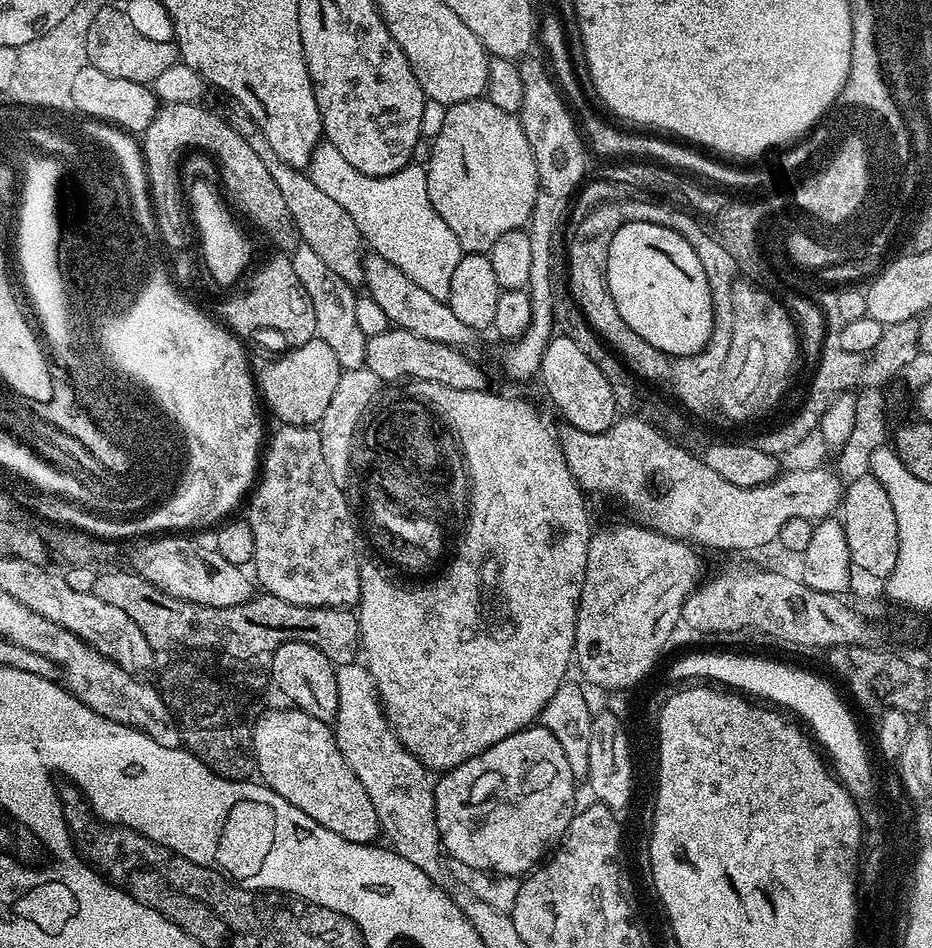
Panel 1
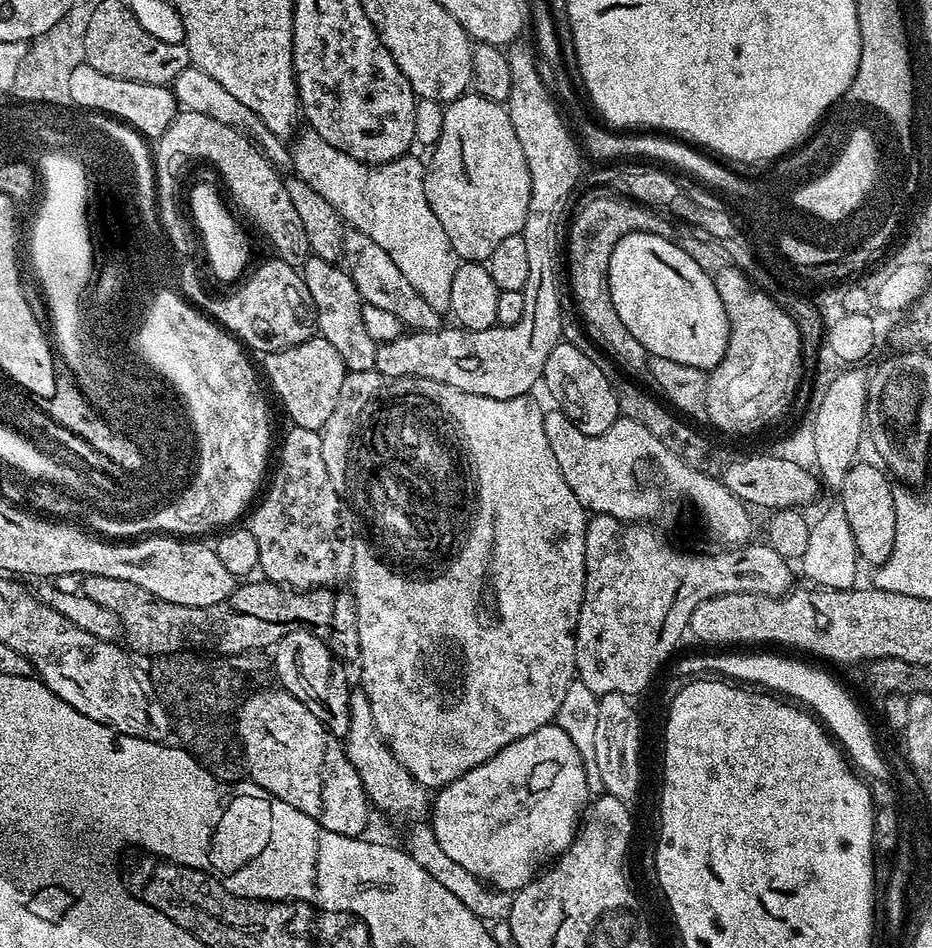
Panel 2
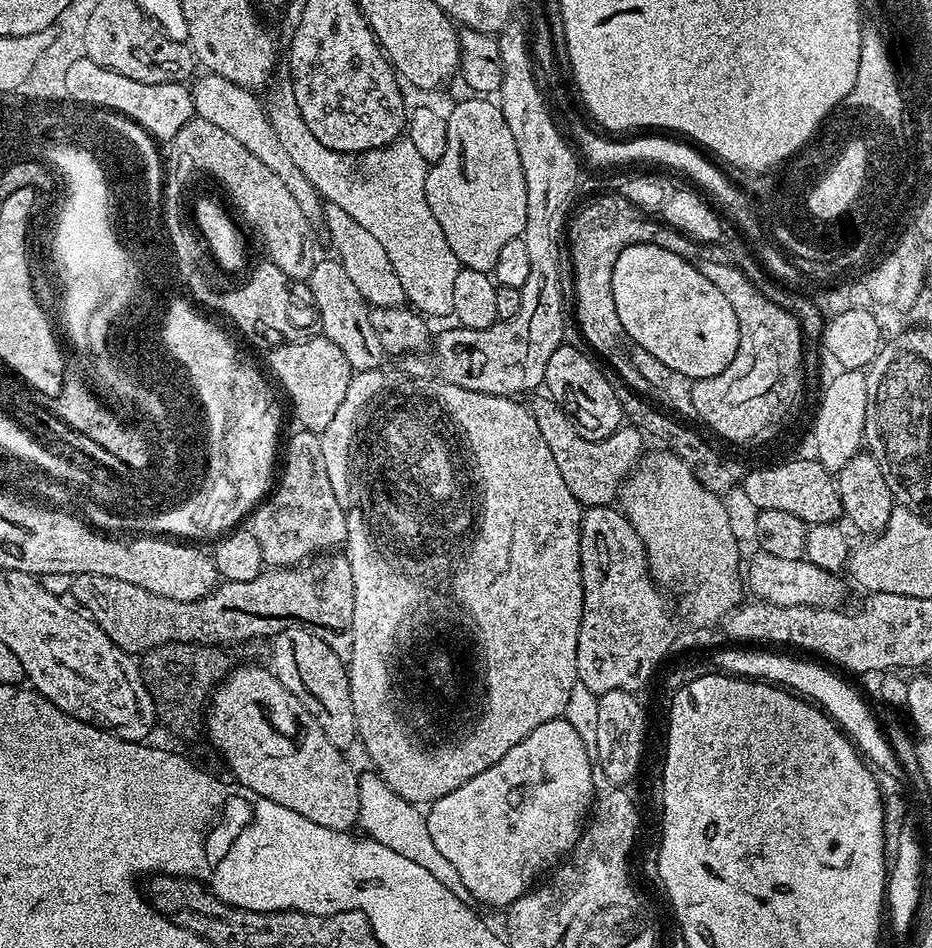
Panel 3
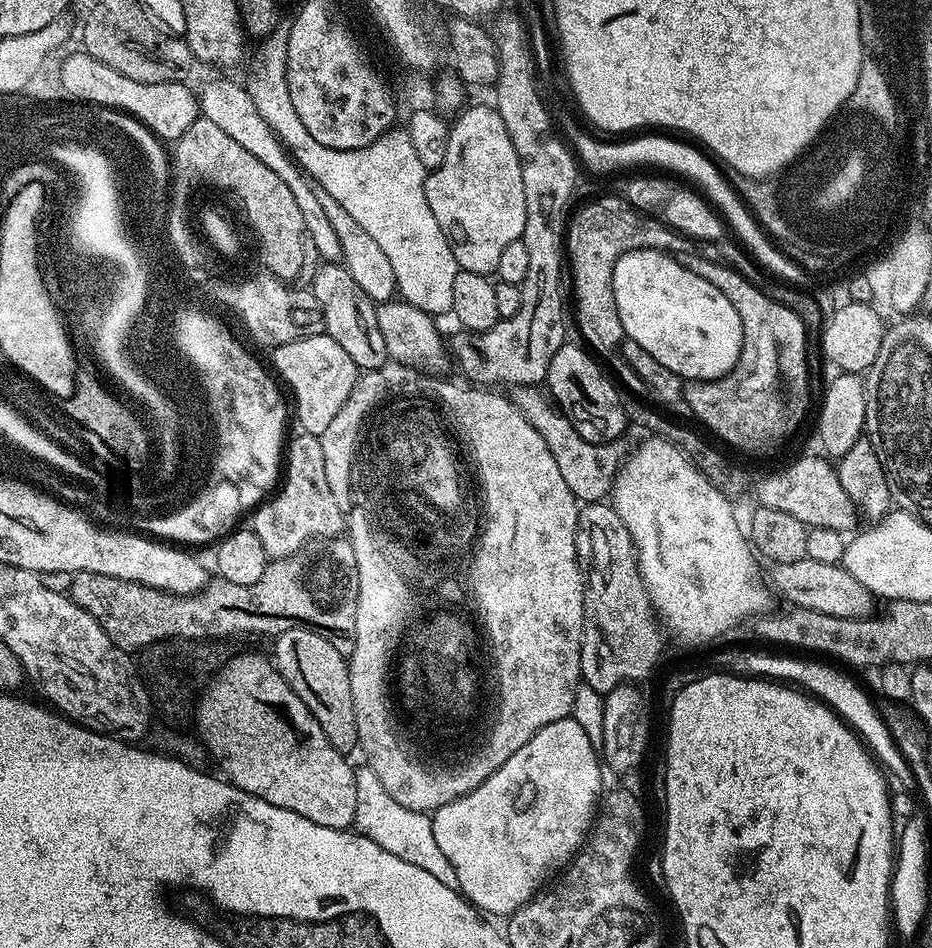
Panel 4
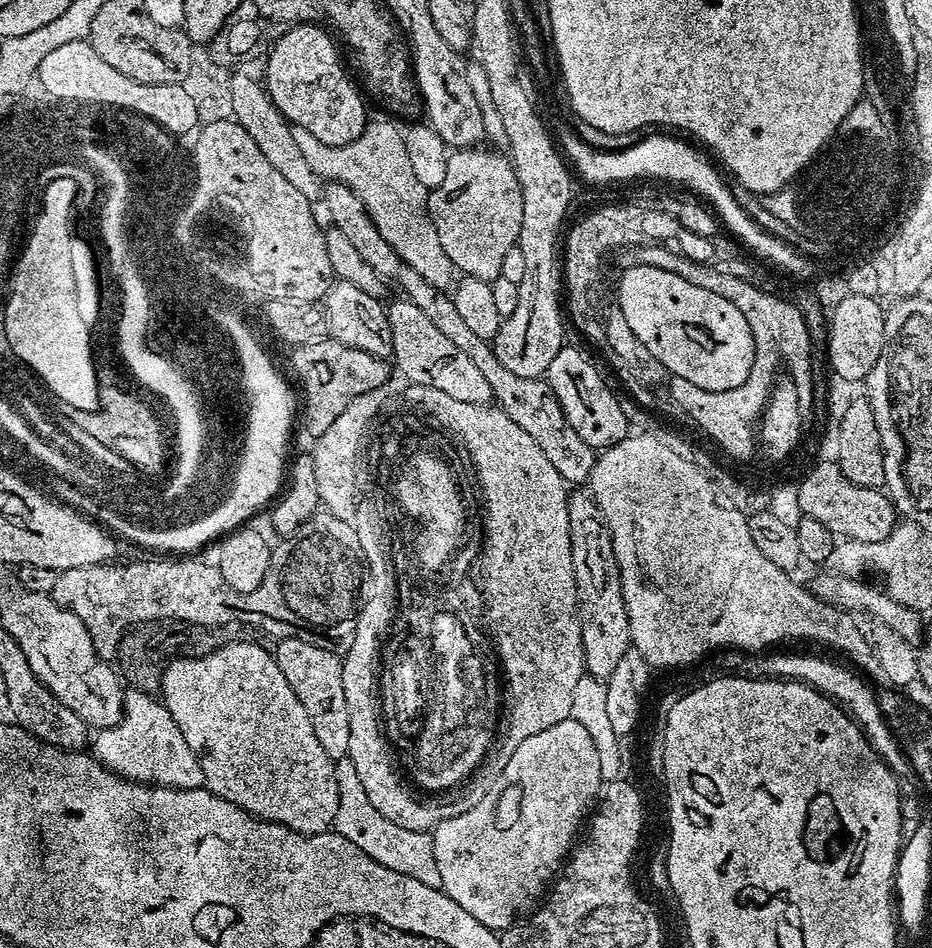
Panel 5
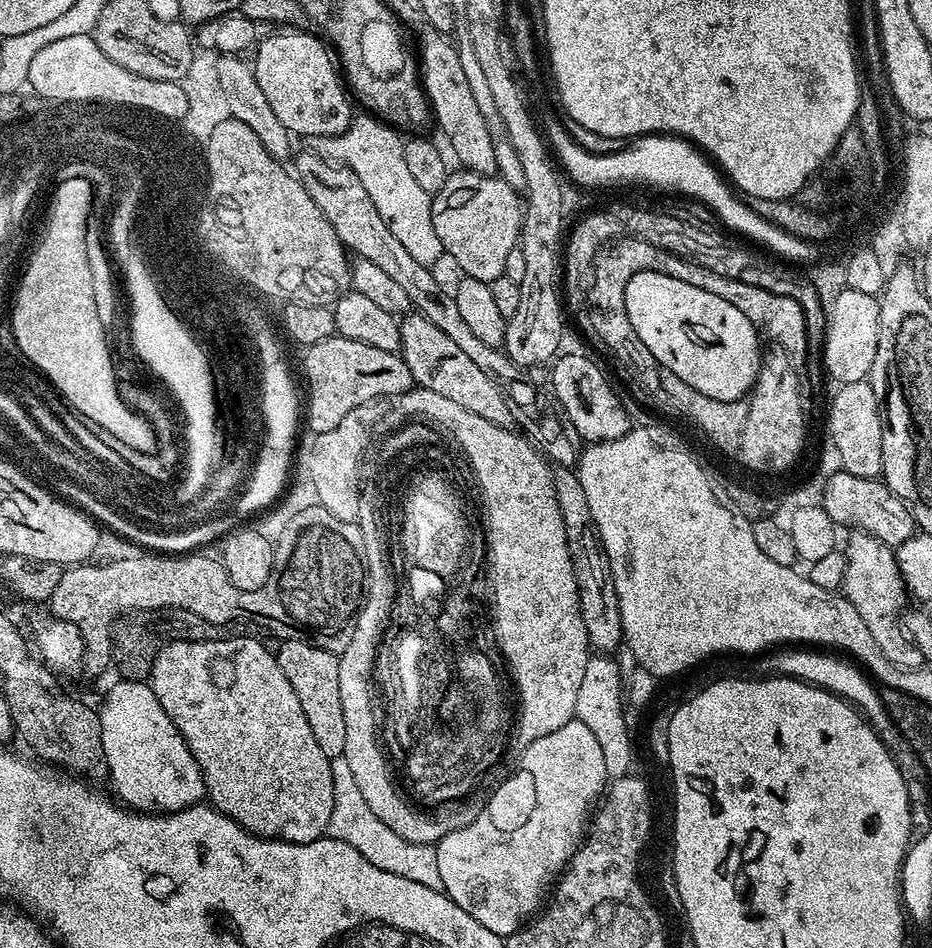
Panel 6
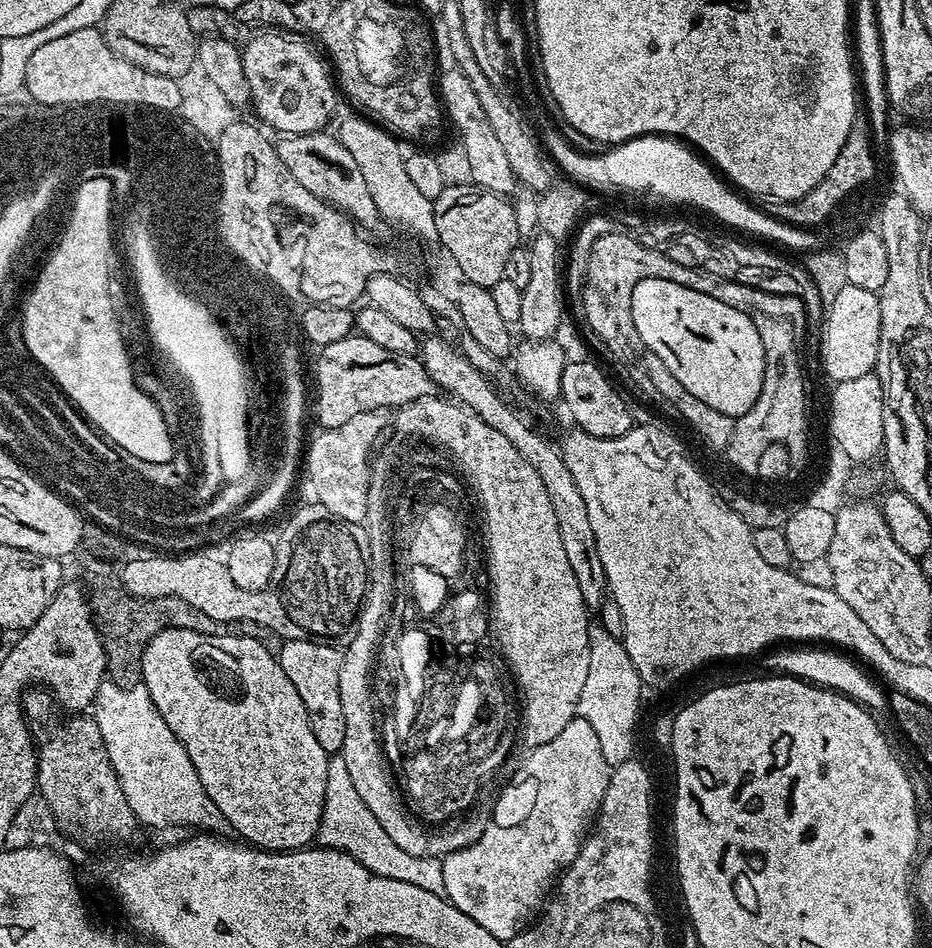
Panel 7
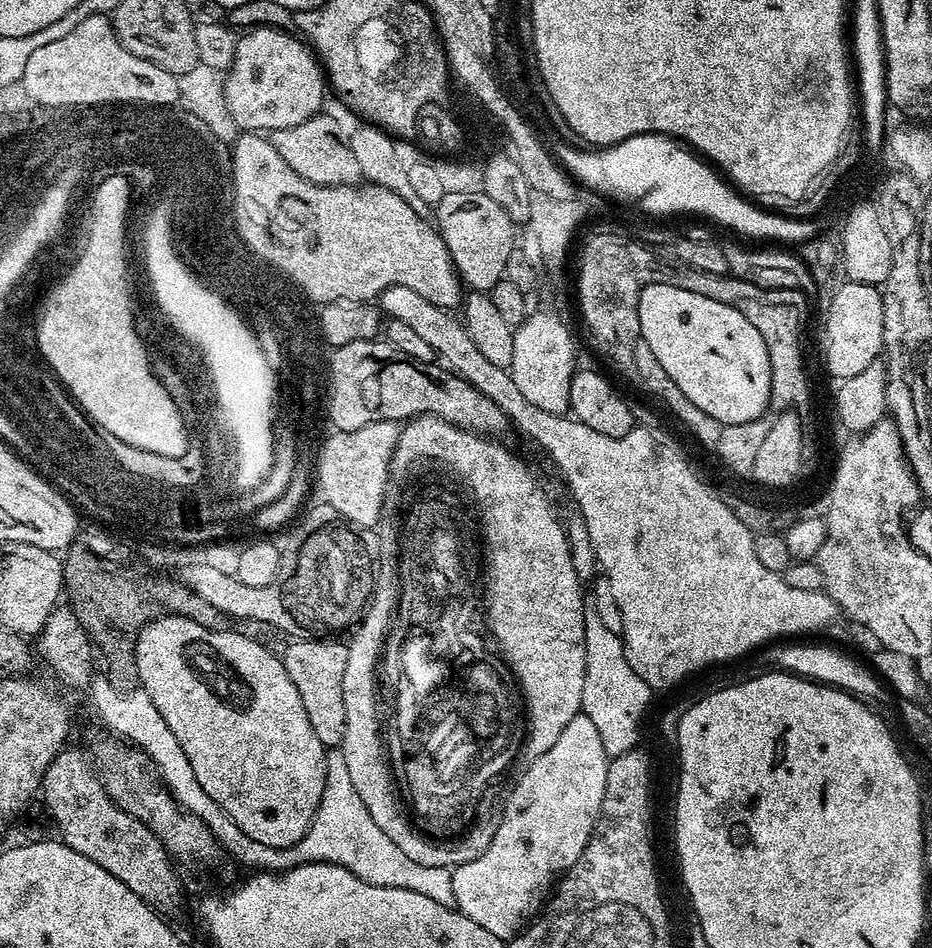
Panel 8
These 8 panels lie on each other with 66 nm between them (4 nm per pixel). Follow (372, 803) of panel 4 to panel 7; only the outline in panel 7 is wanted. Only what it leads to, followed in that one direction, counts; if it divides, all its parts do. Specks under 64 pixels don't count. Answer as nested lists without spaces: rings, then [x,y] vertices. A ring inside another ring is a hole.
[[[340,754],[333,755],[326,766],[326,802],[322,806],[316,840],[325,848],[350,854],[355,860],[362,862],[366,870],[382,878],[398,878],[398,882],[410,882],[410,886],[419,886],[421,890],[430,890],[430,894],[444,896],[443,859],[438,856],[408,854],[406,850],[402,850],[402,846],[397,846],[390,839],[390,834],[382,830],[378,818],[370,814],[366,802],[362,802],[358,789],[346,770],[343,755]]]

